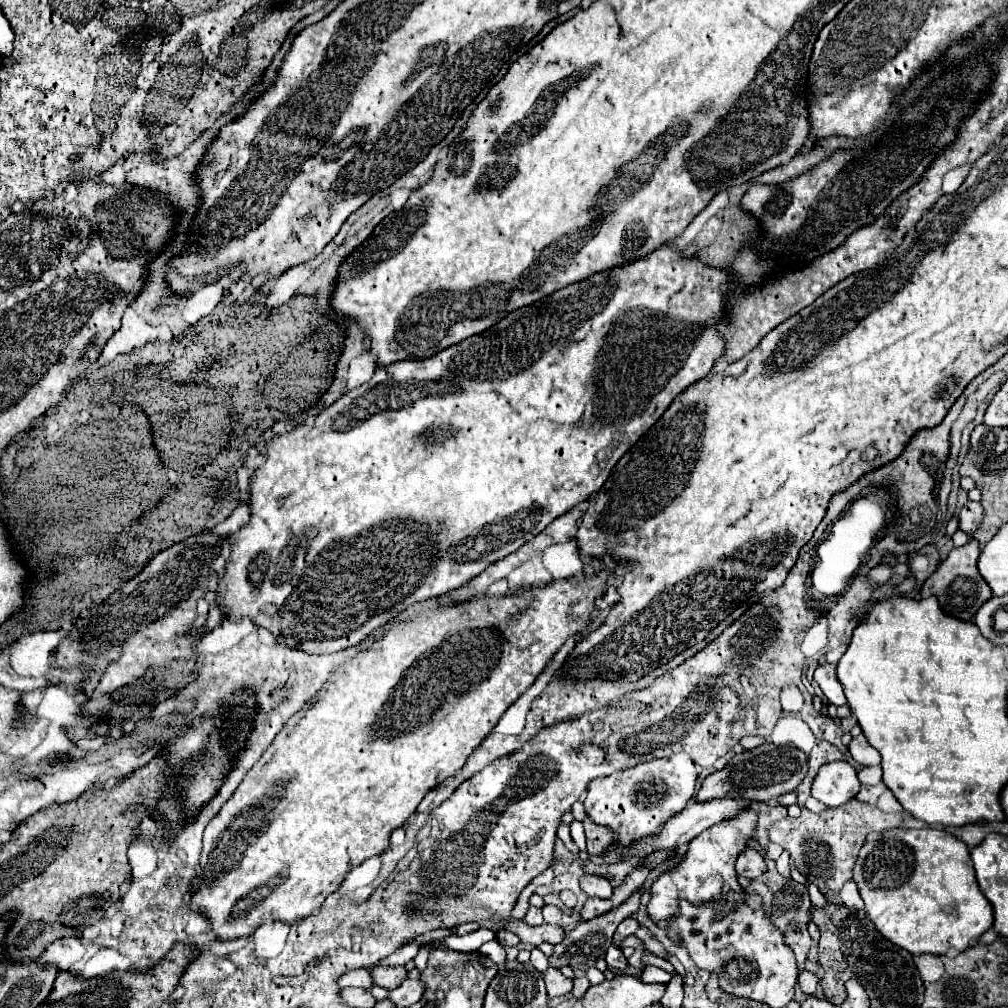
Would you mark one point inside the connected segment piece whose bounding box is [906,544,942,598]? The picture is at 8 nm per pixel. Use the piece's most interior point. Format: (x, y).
(928, 559)

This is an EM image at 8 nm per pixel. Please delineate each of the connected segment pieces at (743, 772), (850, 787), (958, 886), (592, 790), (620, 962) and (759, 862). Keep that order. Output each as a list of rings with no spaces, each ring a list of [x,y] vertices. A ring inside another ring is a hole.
[[[763,744],[759,748],[735,754],[723,770],[709,774],[703,780],[695,800],[707,802],[715,798],[745,798],[749,802],[769,802],[775,800],[777,796],[795,790],[805,778],[805,774],[807,774],[807,756],[801,750],[797,750],[795,746]]]
[[[829,762],[823,764],[813,778],[811,796],[825,806],[841,806],[859,792],[859,786],[857,770],[849,762]]]
[[[893,828],[881,832],[877,840],[869,840],[861,848],[853,868],[853,880],[859,886],[867,916],[875,924],[875,928],[889,942],[905,948],[911,954],[945,954],[949,946],[957,952],[963,952],[971,946],[971,942],[975,942],[993,926],[993,908],[981,894],[975,880],[969,846],[947,830]]]
[[[673,754],[669,758],[651,760],[611,776],[595,778],[587,788],[585,812],[595,824],[605,824],[617,832],[613,842],[629,844],[635,838],[655,834],[663,822],[683,810],[695,794],[697,772],[687,754]]]
[[[611,944],[611,946],[607,948],[605,962],[609,964],[609,968],[621,968],[621,970],[623,970],[623,968],[627,966],[627,958],[623,956],[621,948],[619,948],[619,946],[615,946],[615,944]]]
[[[745,848],[739,854],[735,868],[737,868],[737,874],[739,876],[745,876],[749,880],[755,880],[755,878],[761,878],[767,872],[767,862],[765,862],[765,856],[759,850]]]

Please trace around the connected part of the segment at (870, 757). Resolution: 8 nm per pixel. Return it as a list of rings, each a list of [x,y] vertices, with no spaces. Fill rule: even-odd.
[[[859,734],[857,738],[853,738],[847,748],[849,748],[849,754],[851,754],[861,766],[875,766],[875,764],[879,764],[879,752],[865,740],[863,734]]]

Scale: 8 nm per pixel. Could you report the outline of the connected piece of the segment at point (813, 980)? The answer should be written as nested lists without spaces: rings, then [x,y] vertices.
[[[801,970],[799,972],[799,988],[805,992],[805,994],[813,994],[819,986],[819,978],[817,974],[809,972],[809,970]]]

